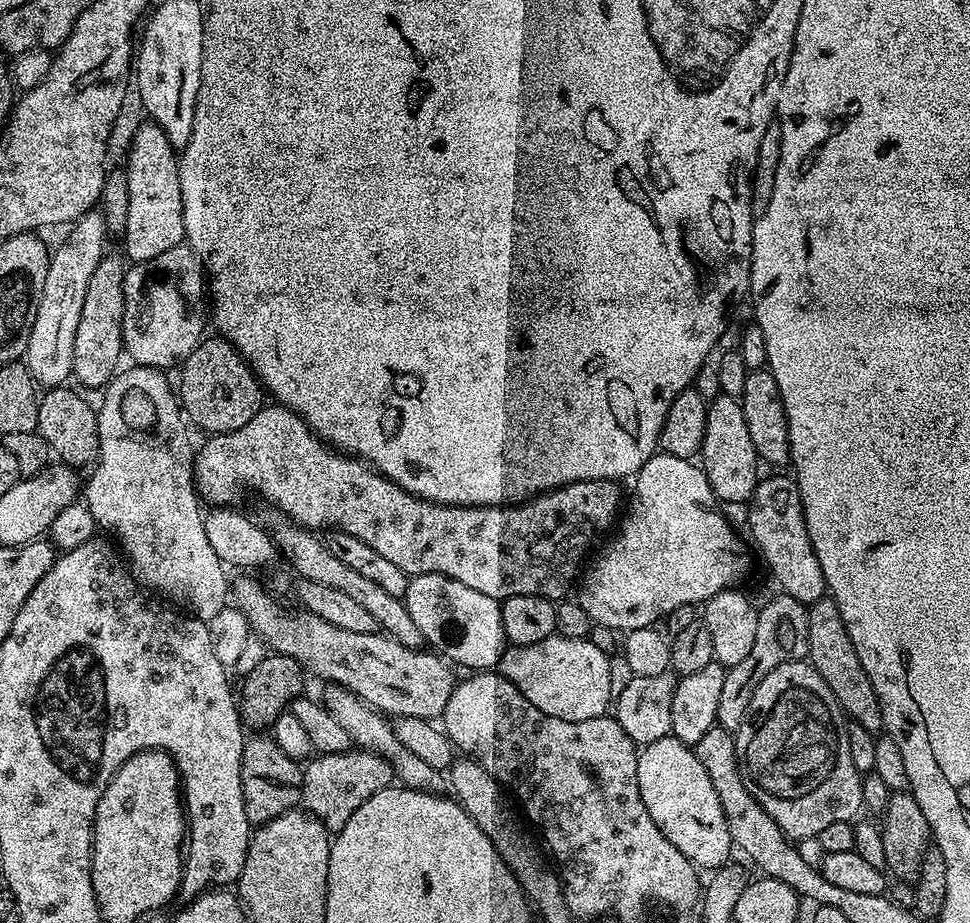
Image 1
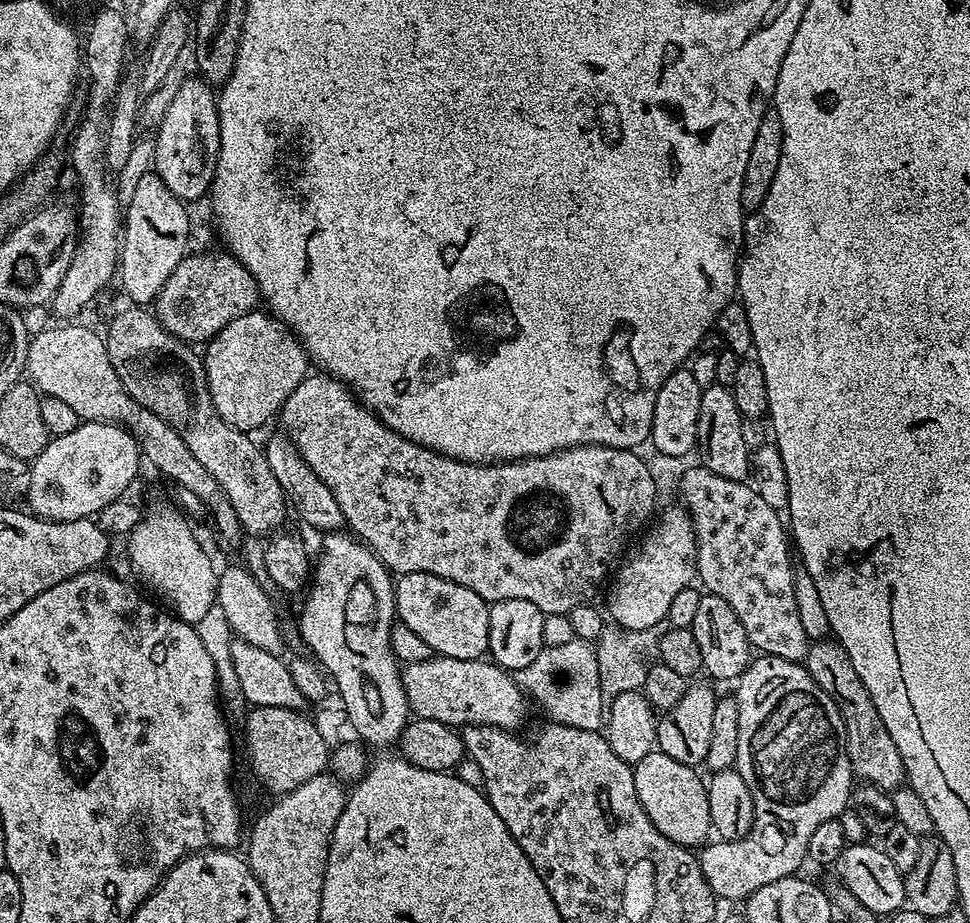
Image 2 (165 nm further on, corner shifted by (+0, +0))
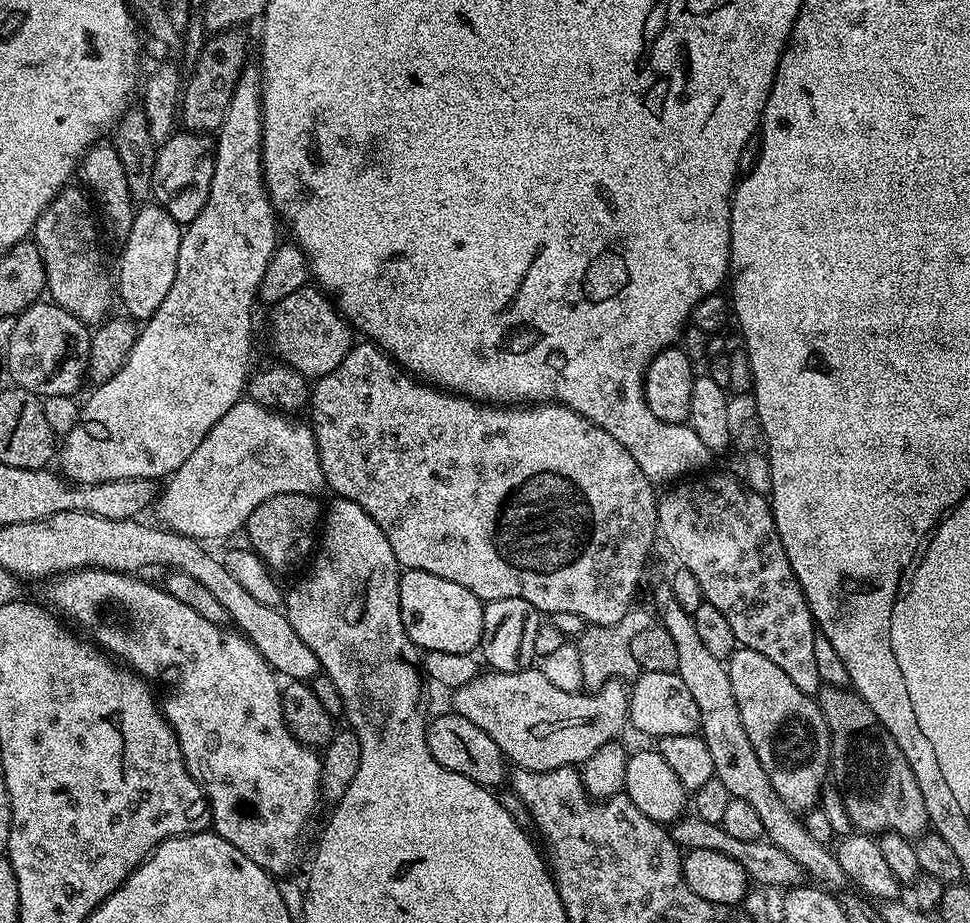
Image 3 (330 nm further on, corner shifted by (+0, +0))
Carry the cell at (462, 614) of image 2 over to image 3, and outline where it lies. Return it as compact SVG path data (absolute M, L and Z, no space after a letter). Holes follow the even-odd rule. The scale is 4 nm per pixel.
M413 568L401 571L400 613L406 634L417 649L424 652L442 650L442 654L472 654L480 647L484 604L473 592L466 590L466 586L458 586L458 582L449 582L447 578L438 578L438 574L426 574Z

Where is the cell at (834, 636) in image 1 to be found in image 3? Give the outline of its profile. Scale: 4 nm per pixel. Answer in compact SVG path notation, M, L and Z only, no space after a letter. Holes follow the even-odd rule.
M821 687L818 703L828 723L828 733L832 739L830 746L830 780L838 791L846 806L846 814L850 814L853 829L864 834L883 834L893 832L899 836L919 838L929 831L928 811L922 798L922 790L918 790L918 782L914 778L914 770L910 770L910 762L898 750L898 742L890 738L886 726L878 722L874 710L866 706L864 699L855 690L848 688Z

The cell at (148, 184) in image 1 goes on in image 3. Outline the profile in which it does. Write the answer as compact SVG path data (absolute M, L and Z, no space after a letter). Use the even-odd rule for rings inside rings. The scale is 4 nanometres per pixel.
M155 202L145 203L135 209L132 225L126 236L123 237L124 249L120 252L120 269L114 272L114 288L118 293L118 300L124 303L124 308L129 317L137 322L149 320L162 306L162 298L170 294L170 286L174 283L174 270L178 266L178 246L182 235L181 225L166 214L166 210Z

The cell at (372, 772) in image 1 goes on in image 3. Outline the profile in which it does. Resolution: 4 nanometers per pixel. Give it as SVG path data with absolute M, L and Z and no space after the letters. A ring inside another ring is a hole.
M450 711L444 716L433 717L426 728L426 742L438 766L446 766L446 770L454 770L454 774L462 774L489 790L499 789L499 784L503 780L505 783L509 775L510 764L505 760L498 742L494 742L490 734L478 730L470 718L462 718L457 712Z

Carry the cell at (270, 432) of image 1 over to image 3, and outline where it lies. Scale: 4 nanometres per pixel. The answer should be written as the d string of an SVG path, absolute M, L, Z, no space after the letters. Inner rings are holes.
M371 342L353 343L339 366L311 385L311 408L310 427L316 439L318 458L322 462L325 485L329 489L333 488L337 497L358 502L358 506L362 506L362 510L366 510L366 514L378 522L401 569L422 570L426 574L438 574L438 578L447 578L449 582L458 582L458 586L466 586L466 590L473 592L481 602L498 598L522 598L541 614L551 614L558 610L578 614L578 618L582 618L588 626L610 626L632 611L632 599L640 584L644 563L648 560L652 543L658 540L658 492L652 489L655 488L653 481L642 474L638 462L630 458L630 450L626 450L618 438L610 438L606 430L582 418L582 414L570 410L565 404L549 402L527 406L497 406L469 400L467 396L457 396L454 392L445 392L401 370L387 352Z

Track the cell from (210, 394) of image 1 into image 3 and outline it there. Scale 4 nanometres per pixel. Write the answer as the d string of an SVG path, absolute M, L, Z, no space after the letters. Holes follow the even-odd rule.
M305 286L282 302L271 305L272 312L272 348L277 352L279 359L287 364L289 368L298 370L306 378L319 378L330 374L346 358L354 343L354 329L343 316L340 309L319 287Z

